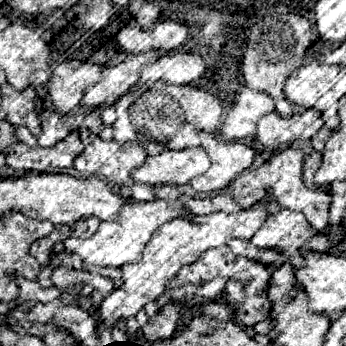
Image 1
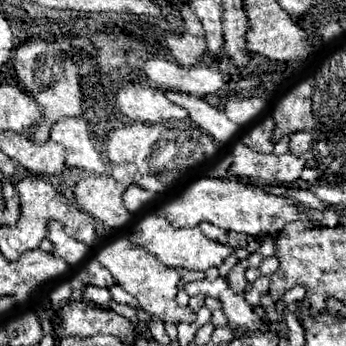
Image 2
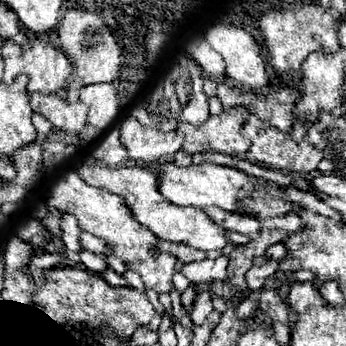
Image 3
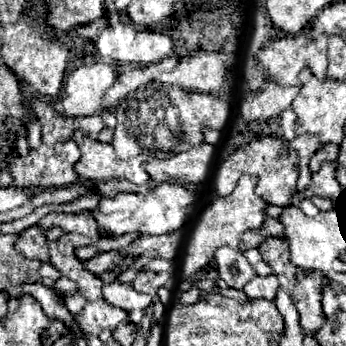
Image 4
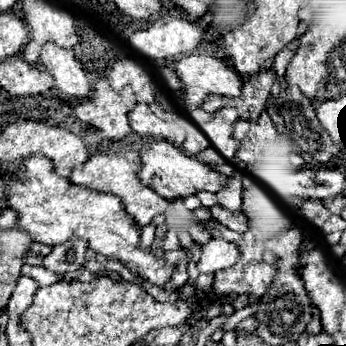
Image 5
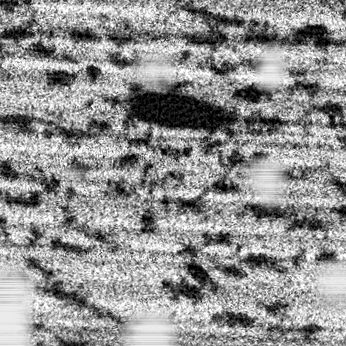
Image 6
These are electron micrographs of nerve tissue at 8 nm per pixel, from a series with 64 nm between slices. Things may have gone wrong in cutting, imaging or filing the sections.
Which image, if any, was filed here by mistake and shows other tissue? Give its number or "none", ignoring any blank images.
6

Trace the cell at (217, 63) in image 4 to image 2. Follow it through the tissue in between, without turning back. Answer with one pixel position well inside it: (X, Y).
(140, 104)

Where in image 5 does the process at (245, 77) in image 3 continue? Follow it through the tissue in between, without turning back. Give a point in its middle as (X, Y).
(204, 76)

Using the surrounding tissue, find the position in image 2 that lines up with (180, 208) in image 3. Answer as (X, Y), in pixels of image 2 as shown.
(168, 226)

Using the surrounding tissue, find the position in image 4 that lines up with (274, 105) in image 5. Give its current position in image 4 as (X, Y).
(30, 121)

